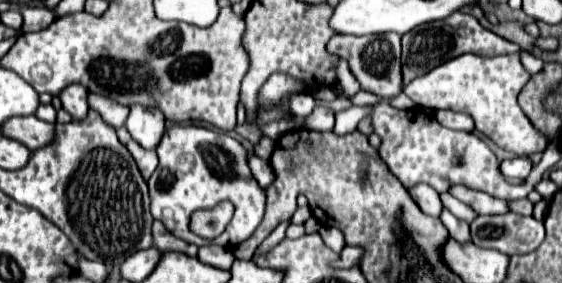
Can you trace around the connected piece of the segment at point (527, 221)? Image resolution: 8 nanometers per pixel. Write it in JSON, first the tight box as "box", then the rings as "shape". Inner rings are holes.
{"box":[470,212,546,256],"shape":[[[514,212],[502,216],[478,216],[470,224],[470,232],[476,246],[494,248],[506,256],[528,254],[546,238],[542,222]]]}

